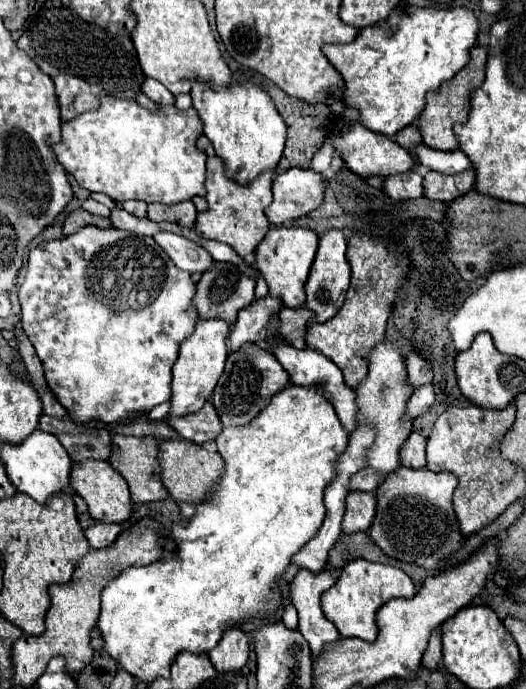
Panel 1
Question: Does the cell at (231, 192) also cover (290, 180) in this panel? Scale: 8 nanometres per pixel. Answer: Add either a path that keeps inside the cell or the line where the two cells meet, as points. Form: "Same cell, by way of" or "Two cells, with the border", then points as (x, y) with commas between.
Two cells, with the border (270, 226), (269, 220), (265, 215), (265, 211), (266, 208), (269, 207), (269, 205), (271, 205), (271, 203), (273, 202), (272, 182), (275, 173)

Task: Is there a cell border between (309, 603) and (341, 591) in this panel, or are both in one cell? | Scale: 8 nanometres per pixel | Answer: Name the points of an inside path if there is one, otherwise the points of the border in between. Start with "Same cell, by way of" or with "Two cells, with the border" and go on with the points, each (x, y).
Two cells, with the border (336, 581), (330, 589), (325, 591), (325, 594), (322, 594), (321, 607), (327, 619), (334, 623), (340, 637)

